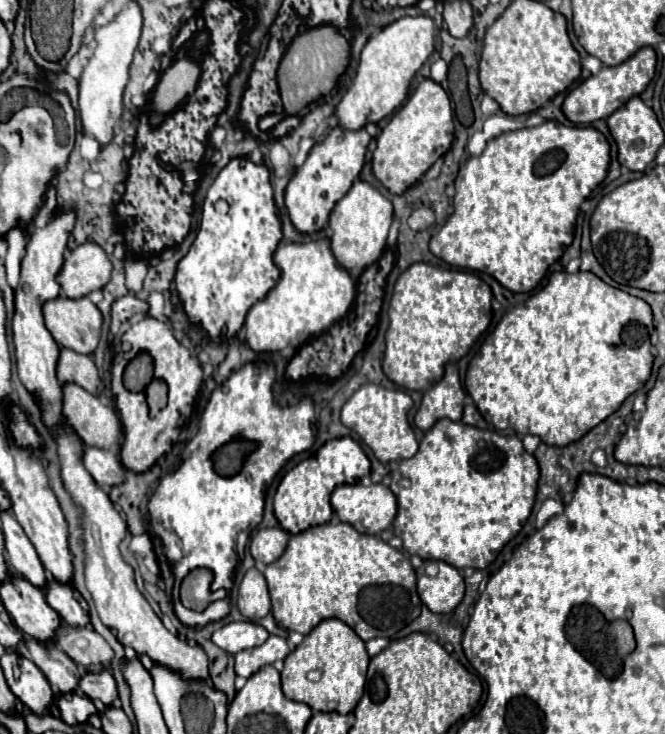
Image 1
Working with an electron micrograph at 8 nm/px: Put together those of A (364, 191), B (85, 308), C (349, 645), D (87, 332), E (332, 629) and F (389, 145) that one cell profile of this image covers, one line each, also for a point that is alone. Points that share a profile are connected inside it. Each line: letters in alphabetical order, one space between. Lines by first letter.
A
B D
C E
F

